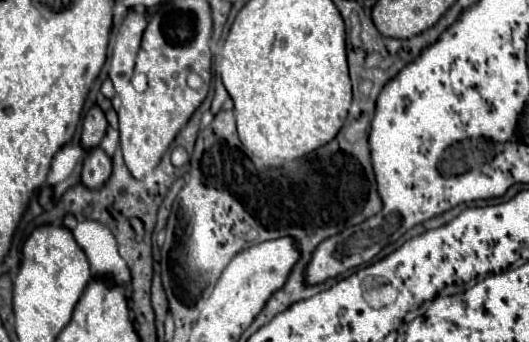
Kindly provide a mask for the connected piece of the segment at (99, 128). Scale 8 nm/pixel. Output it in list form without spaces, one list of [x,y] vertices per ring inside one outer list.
[[[93,105],[85,119],[83,119],[83,133],[81,133],[81,143],[85,149],[89,147],[97,147],[103,139],[107,131],[107,119],[105,119],[105,113],[101,111],[99,105]]]

